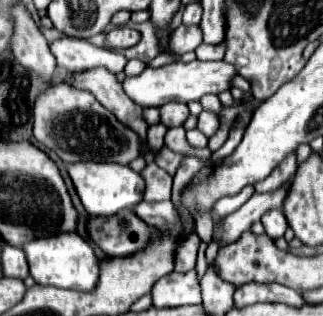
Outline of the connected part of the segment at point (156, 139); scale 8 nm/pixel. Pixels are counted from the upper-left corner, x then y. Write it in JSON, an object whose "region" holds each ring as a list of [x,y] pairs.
{"region":[[[162,123],[156,125],[150,125],[147,131],[147,142],[150,149],[150,152],[147,152],[143,157],[148,162],[153,162],[155,158],[155,153],[158,151],[164,144],[164,136],[168,128]]]}

